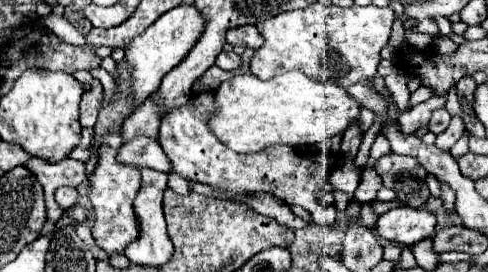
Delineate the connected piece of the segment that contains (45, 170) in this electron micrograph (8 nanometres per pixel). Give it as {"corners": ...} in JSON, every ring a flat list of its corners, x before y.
{"corners":[[32,157,26,167,38,177,44,187,44,196,47,210,47,220,56,223,64,211,58,211,58,203,54,201,54,191,58,187,78,187,86,180,84,162,74,159,64,159,59,163,49,163,38,157]]}

